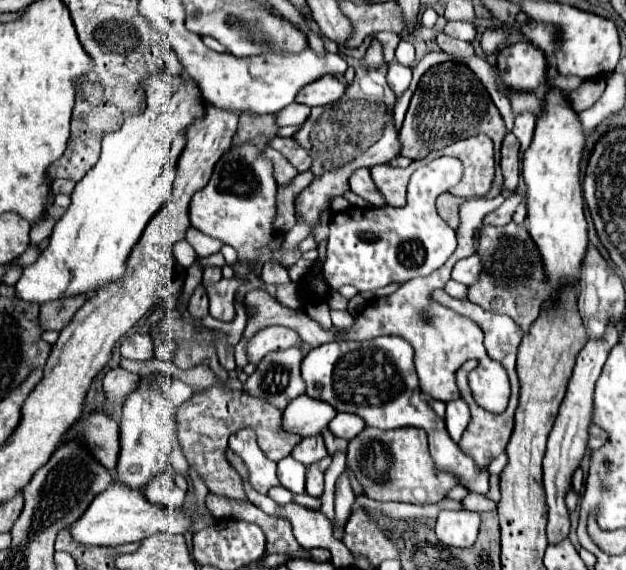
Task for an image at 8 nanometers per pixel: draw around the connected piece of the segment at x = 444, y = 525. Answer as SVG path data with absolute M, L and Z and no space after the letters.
M441 510L437 516L437 538L447 546L471 548L477 540L481 514L469 510Z

